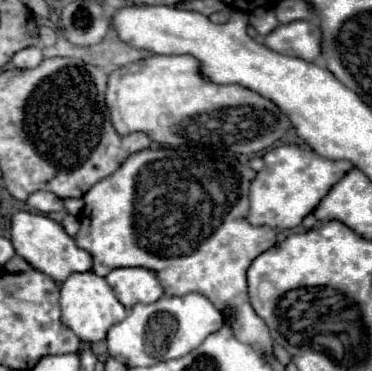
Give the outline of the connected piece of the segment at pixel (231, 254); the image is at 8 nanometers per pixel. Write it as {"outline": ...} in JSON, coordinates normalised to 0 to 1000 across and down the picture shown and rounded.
{"outline":[[[433,396],[433,402],[379,402],[368,412],[358,412],[304,472],[293,472],[288,482],[266,488],[261,499],[250,499],[228,526],[223,526],[223,542],[228,542],[228,558],[218,569],[218,623],[207,628],[202,639],[202,655],[207,666],[228,671],[234,682],[245,682],[250,693],[250,730],[272,747],[282,747],[293,730],[304,725],[320,725],[320,720],[384,720],[384,725],[401,725],[422,741],[422,752],[433,757],[433,774],[444,784],[449,801],[487,801],[497,790],[540,790],[551,795],[556,806],[567,806],[567,817],[594,838],[599,860],[616,871],[616,881],[626,887],[626,903],[664,925],[664,930],[680,930],[680,941],[696,946],[696,957],[734,957],[734,914],[723,903],[723,887],[712,876],[712,865],[702,865],[702,854],[691,854],[691,844],[680,844],[680,827],[669,817],[669,801],[664,801],[664,747],[659,747],[659,725],[675,714],[675,704],[702,687],[707,677],[728,671],[745,650],[745,623],[734,612],[680,612],[669,596],[664,596],[664,580],[669,580],[669,499],[675,488],[685,482],[685,461],[669,450],[669,445],[653,445],[642,434],[621,434],[616,445],[610,439],[573,439],[556,429],[530,429],[524,418],[513,412],[481,412],[481,402],[449,402],[449,396]]]}

